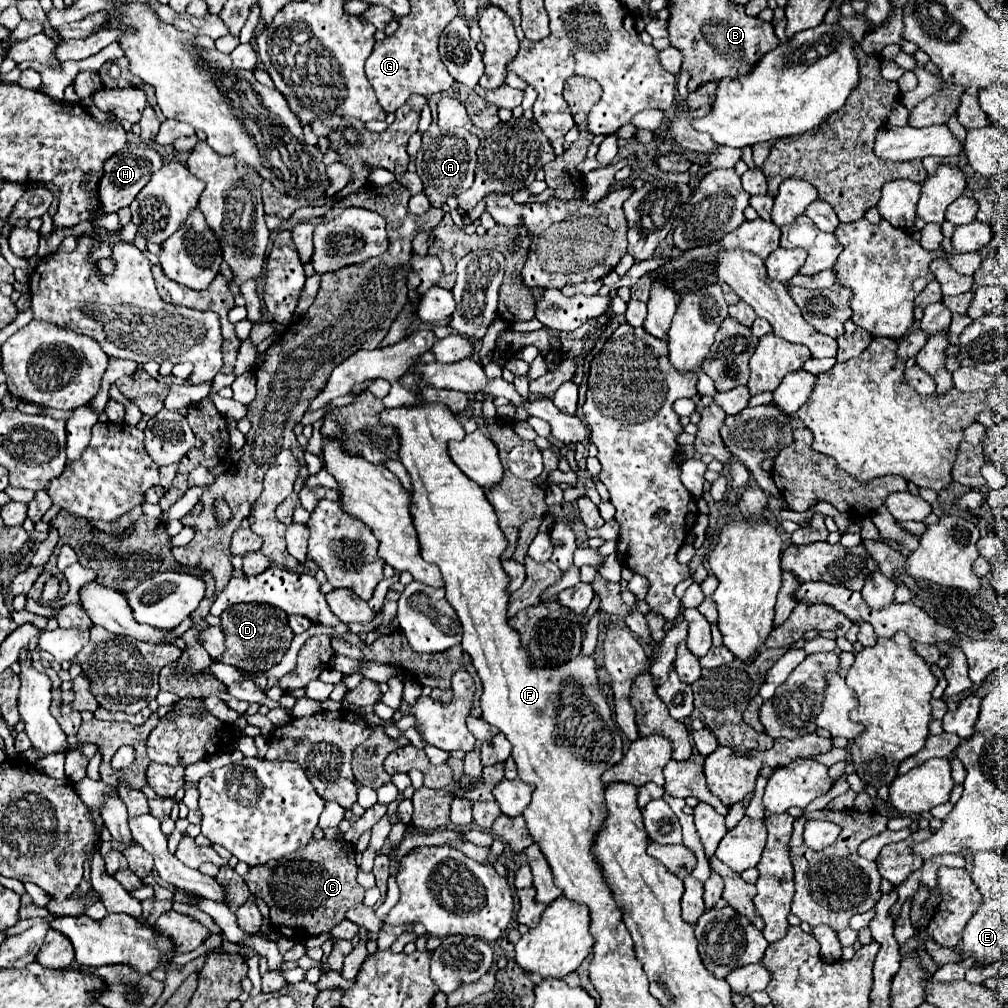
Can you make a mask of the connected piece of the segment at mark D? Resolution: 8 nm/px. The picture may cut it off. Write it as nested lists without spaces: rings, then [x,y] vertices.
[[[240,602],[240,604],[224,610],[220,614],[220,620],[222,620],[220,628],[224,630],[224,636],[226,636],[226,640],[224,640],[226,650],[220,658],[220,662],[230,664],[246,674],[260,674],[260,672],[266,672],[272,666],[280,664],[280,660],[288,652],[290,642],[294,638],[294,632],[288,626],[286,612],[276,606],[268,606],[268,604]]]

